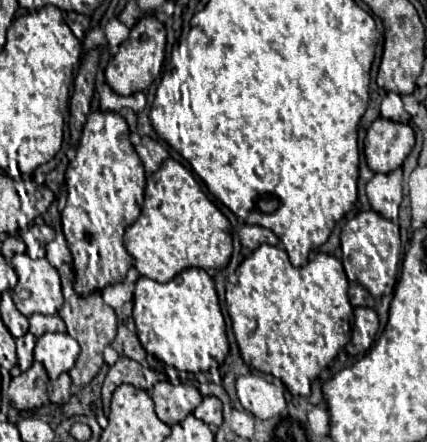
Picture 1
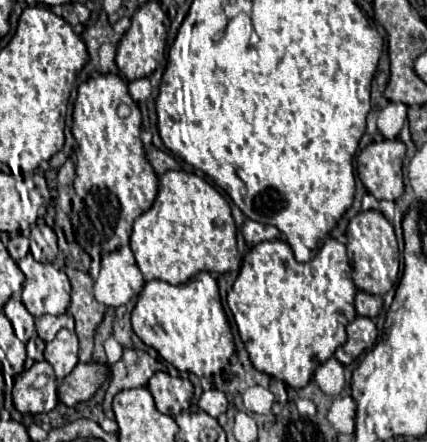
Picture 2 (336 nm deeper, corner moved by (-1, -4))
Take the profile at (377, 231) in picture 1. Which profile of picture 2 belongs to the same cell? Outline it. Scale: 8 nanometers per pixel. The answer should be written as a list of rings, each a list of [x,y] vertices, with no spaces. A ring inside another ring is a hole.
[[[376,210],[356,214],[346,230],[346,248],[352,265],[354,284],[374,296],[386,294],[398,280],[398,242],[392,224]]]

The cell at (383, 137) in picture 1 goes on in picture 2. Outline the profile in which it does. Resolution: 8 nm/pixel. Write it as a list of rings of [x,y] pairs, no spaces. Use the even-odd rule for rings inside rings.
[[[398,138],[368,144],[356,158],[358,176],[378,200],[398,200],[404,192],[402,160],[406,144]]]

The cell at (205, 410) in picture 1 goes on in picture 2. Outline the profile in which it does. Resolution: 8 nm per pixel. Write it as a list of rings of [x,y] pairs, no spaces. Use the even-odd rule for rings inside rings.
[[[208,390],[208,392],[204,392],[204,394],[200,396],[198,406],[200,406],[206,414],[210,414],[212,418],[218,418],[218,414],[226,412],[228,400],[226,400],[226,396],[224,396],[222,392],[218,392],[218,390]]]

